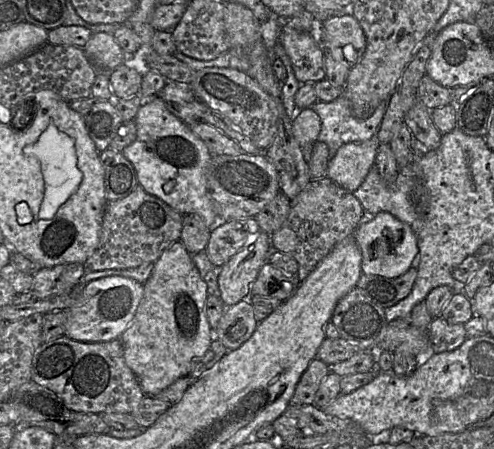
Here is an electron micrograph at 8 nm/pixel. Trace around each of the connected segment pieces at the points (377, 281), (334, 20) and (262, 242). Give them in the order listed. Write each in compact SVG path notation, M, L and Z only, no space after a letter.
M411 266L407 272L396 278L362 273L356 286L376 304L388 308L411 293L417 272L417 268Z
M336 15L322 22L322 51L341 48L349 68L356 66L366 51L366 36L353 15Z
M260 230L218 269L219 298L226 307L238 303L250 293L261 267L268 263L271 250L270 235Z

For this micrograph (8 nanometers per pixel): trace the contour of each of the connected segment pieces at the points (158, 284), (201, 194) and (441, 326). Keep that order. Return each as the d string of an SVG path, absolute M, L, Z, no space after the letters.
M180 240L163 251L154 262L150 277L143 283L143 297L132 322L120 336L125 362L147 396L156 396L177 379L187 376L197 360L208 350L211 340L215 338L204 312L205 299L208 295L207 285L192 262L191 256Z
M161 97L142 105L134 122L136 140L125 147L122 154L134 166L139 185L180 214L198 215L210 231L227 222L218 219L207 189L207 172L212 155L190 126L174 116Z
M442 316L432 319L427 335L435 353L455 350L468 337L464 324L451 324Z

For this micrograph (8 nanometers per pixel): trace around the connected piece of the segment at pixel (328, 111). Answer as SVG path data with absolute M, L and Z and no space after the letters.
M341 95L331 102L317 101L310 108L321 120L318 142L324 142L329 148L329 160L338 149L347 143L362 143L370 140L381 124L388 101L382 102L367 119L357 119L351 110L351 102Z

